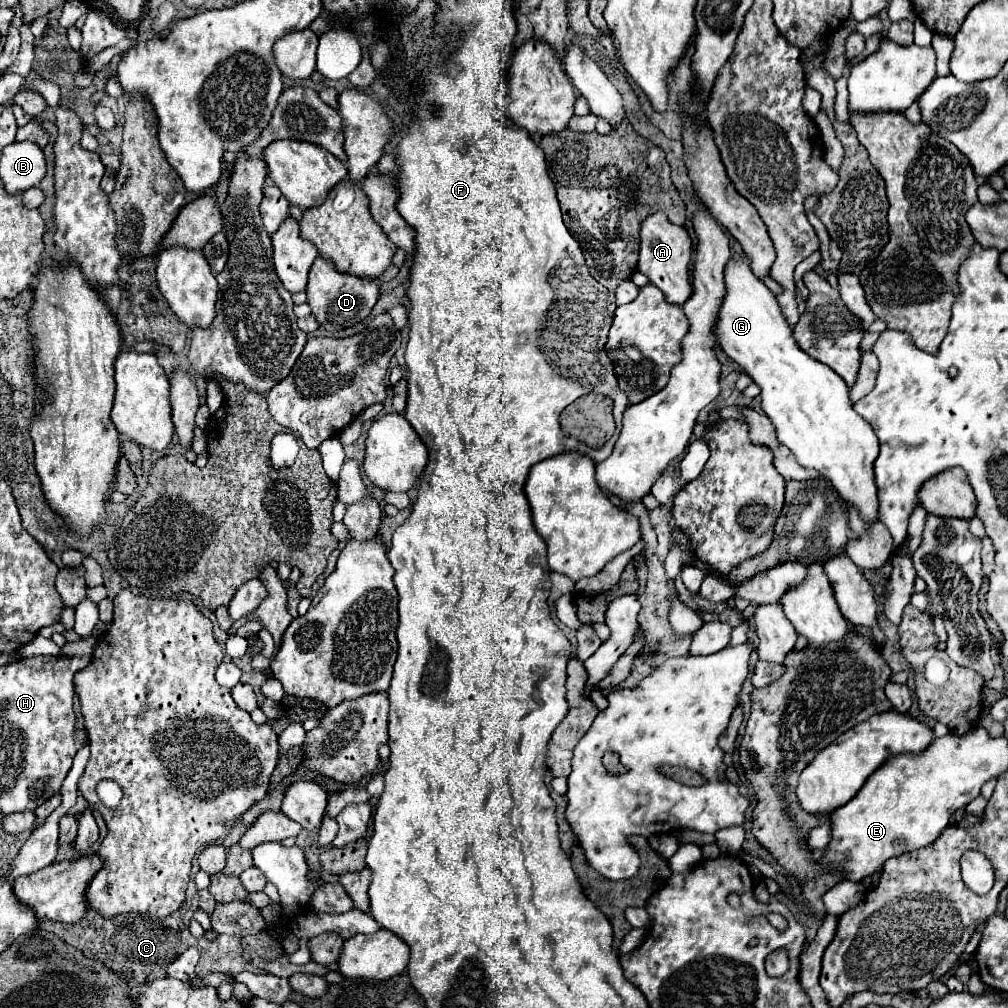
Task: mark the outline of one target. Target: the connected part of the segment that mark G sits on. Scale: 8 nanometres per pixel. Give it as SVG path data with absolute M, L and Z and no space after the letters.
M747 255L733 257L725 269L725 287L727 295L723 299L723 307L719 311L719 321L715 327L717 341L721 349L743 367L743 371L759 385L761 389L761 409L775 423L775 431L779 441L791 449L799 465L807 469L819 471L837 493L859 511L865 525L879 521L879 501L875 489L875 473L873 463L879 455L879 439L873 433L871 425L855 413L853 403L849 401L849 387L841 381L841 377L827 365L815 361L805 351L799 349L791 335L791 327L787 325L781 309L777 305L775 295L767 291L767 287L753 275L751 263Z

